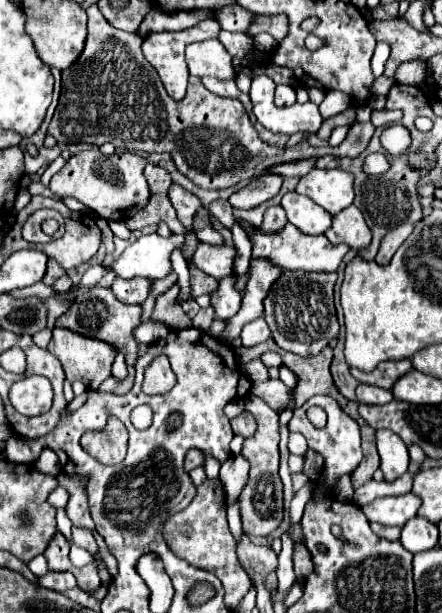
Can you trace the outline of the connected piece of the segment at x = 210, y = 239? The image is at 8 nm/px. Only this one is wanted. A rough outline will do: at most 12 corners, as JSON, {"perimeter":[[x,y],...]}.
{"perimeter":[[211,225],[196,233],[201,242],[221,246],[224,238]]}

